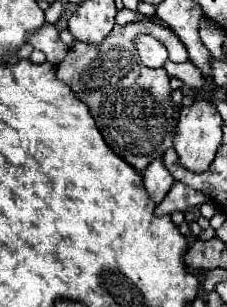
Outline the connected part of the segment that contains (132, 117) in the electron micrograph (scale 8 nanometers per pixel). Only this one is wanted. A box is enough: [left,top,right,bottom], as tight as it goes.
[56,20,188,172]

